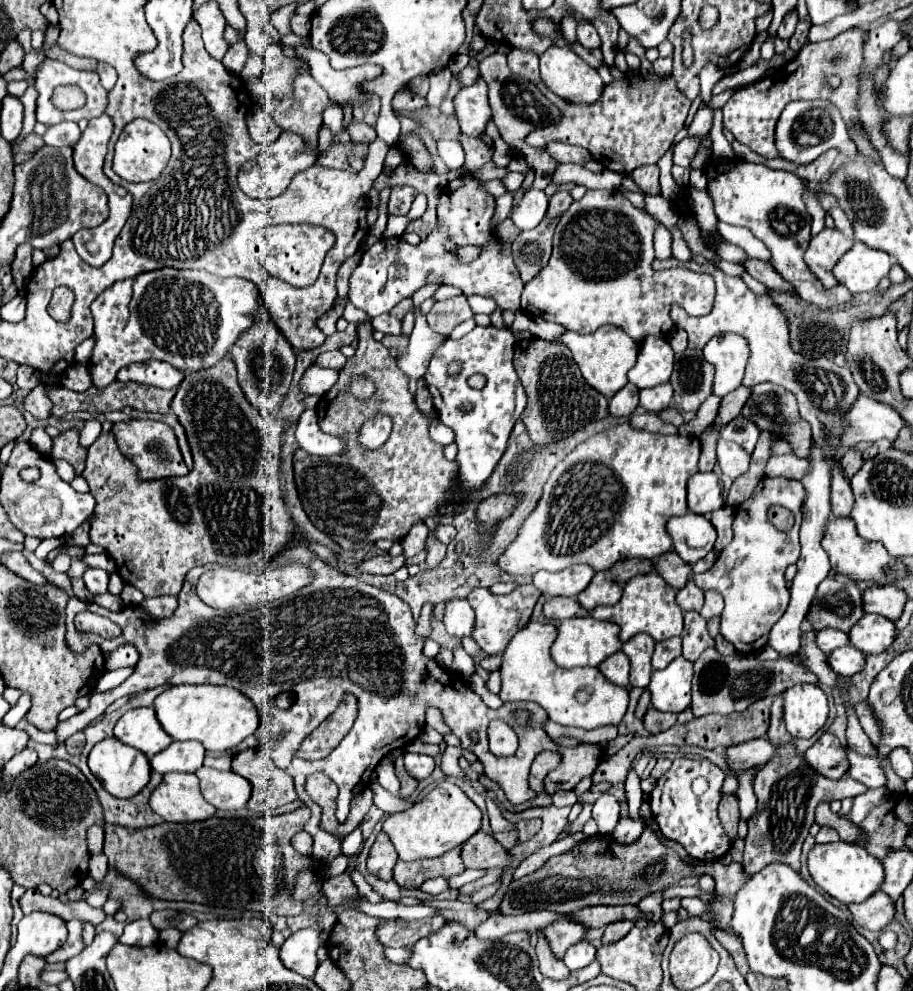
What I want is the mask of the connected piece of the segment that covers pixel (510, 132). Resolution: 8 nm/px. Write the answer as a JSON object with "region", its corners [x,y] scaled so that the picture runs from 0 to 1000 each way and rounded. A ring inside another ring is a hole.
{"region":[[[541,53],[535,55],[532,60],[528,60],[524,64],[526,76],[530,78],[532,86],[535,86],[535,104],[541,116],[541,124],[548,132],[548,138],[563,148],[563,152],[567,152],[574,158],[578,169],[585,173],[585,185],[583,191],[596,191],[602,183],[605,183],[605,175],[609,173],[611,164],[605,162],[605,158],[599,153],[598,149],[587,149],[576,145],[574,138],[578,136],[583,130],[594,128],[594,126],[602,126],[607,122],[613,120],[613,112],[611,108],[607,108],[589,90],[583,82],[578,82],[574,76],[565,76],[556,70],[554,64],[554,55]]]}

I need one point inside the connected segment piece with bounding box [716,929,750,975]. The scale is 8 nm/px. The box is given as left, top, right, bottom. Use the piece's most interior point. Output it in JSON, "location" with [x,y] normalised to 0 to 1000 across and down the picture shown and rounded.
{"location":[798,950]}

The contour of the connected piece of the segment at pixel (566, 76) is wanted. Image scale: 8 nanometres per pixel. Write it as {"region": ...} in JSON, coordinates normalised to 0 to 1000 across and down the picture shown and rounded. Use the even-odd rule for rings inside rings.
{"region":[[[602,47],[591,58],[591,76],[598,88],[624,104],[651,104],[662,84],[653,70],[642,66],[622,47]]]}

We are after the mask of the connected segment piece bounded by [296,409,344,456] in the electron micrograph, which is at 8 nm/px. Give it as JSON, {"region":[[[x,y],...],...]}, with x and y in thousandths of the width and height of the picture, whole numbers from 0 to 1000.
{"region":[[[346,413],[334,415],[335,421],[326,425],[326,433],[324,433],[324,443],[329,447],[329,451],[342,459],[361,460],[377,456],[377,447],[370,441],[357,439],[350,435]]]}

